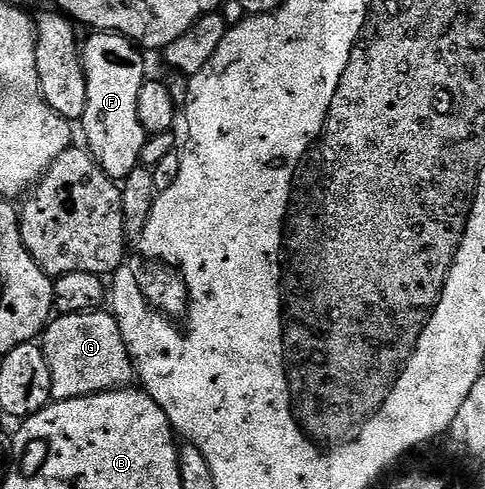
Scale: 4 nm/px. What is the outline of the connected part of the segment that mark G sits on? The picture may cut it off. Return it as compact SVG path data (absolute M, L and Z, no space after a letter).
M110 310L52 318L41 336L41 346L51 374L52 400L80 399L102 391L117 391L136 378L135 364Z

